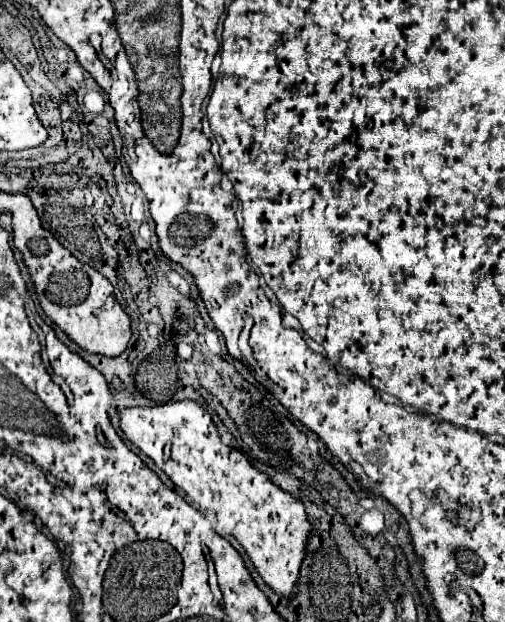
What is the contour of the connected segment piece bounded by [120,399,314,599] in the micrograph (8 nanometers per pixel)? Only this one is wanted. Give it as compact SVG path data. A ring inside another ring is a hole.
M184 399L156 407L124 409L120 427L126 437L170 477L175 493L207 516L215 532L236 537L264 583L276 595L296 597L306 543L314 529L300 499L274 485L242 451L222 443L210 413L196 401ZM168 443L172 445L172 457L166 463L164 447Z

